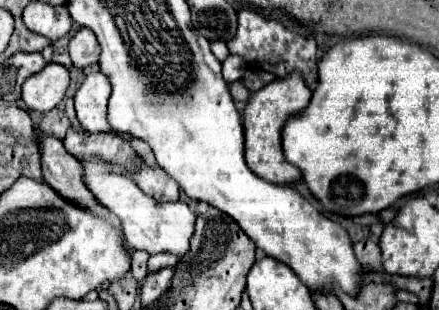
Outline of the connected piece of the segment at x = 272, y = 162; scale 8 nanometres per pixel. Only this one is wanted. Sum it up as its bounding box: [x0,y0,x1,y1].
[244,74,312,184]

